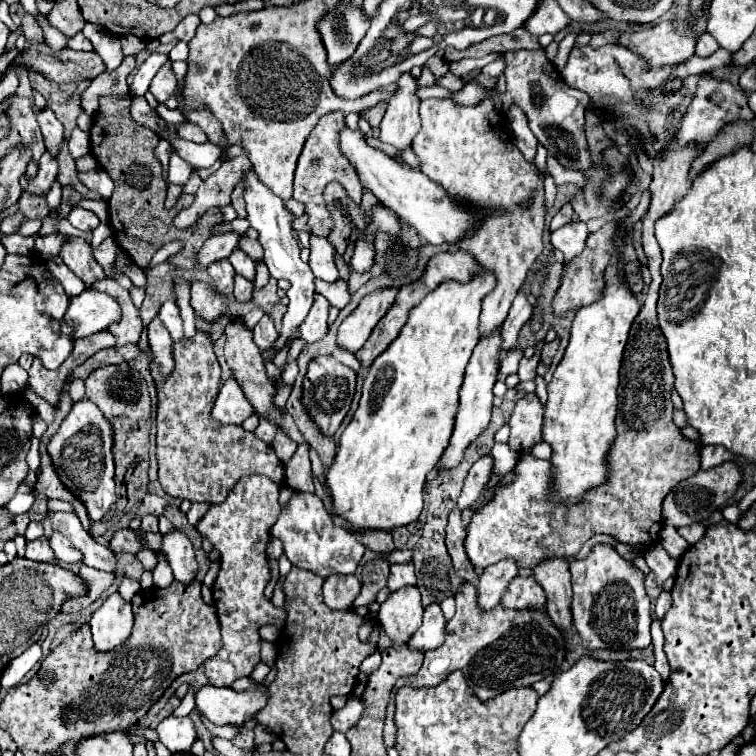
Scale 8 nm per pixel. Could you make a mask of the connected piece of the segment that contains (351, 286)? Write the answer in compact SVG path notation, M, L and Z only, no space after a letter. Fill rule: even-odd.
M351 270L350 272L351 273L348 281L348 290L350 294L353 294L369 281L370 274L368 272L364 274L357 274L354 273L355 271L353 270Z

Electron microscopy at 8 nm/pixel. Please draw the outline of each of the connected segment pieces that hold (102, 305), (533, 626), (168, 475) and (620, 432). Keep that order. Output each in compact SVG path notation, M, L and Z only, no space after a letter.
M85 290L81 296L71 298L71 306L65 314L65 322L75 330L75 338L103 332L111 324L119 322L119 304L97 290Z
M465 582L455 594L455 616L445 628L445 642L437 650L425 652L421 670L415 676L397 680L387 706L385 726L383 726L383 744L389 750L395 744L395 728L391 730L395 714L395 695L403 686L429 688L441 684L451 672L461 670L467 686L481 698L489 700L511 688L531 686L537 680L551 678L555 672L561 672L565 666L565 642L563 634L553 626L545 612L537 610L505 610L495 606L489 612L477 608L477 590Z
M199 332L191 340L181 340L173 348L175 356L175 370L169 374L169 378L163 378L153 362L153 356L149 352L151 361L151 375L158 389L157 409L157 464L159 464L159 484L165 490L165 494L175 498L187 498L191 502L223 502L235 482L247 474L263 474L271 478L279 488L285 486L283 482L283 464L277 458L275 450L259 440L253 432L245 432L241 426L225 426L215 424L211 420L211 404L215 402L215 396L219 394L219 362L213 354L213 344L207 334Z
M681 148L669 150L663 160L655 160L655 172L649 186L651 202L643 222L643 250L647 256L647 268L651 272L649 292L643 300L641 312L631 324L629 342L623 354L621 384L619 384L619 412L617 412L617 438L609 456L611 472L609 480L597 490L587 492L583 504L549 504L547 486L551 478L551 464L533 458L531 446L542 441L544 407L535 394L525 394L513 408L507 422L511 428L509 446L521 456L517 462L517 478L513 484L499 488L489 504L485 504L471 518L471 530L465 538L465 550L475 568L485 570L499 560L511 558L519 568L535 568L549 558L575 556L581 546L593 534L607 534L629 546L645 548L659 540L661 502L675 484L693 476L699 466L701 448L685 440L679 428L673 424L673 372L667 356L665 336L657 322L657 290L661 284L661 248L655 240L655 222L673 210L691 180L687 178L689 166L695 160L693 150Z

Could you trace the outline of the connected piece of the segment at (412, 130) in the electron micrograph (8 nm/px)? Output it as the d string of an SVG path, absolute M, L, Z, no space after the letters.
M403 74L397 80L397 90L387 102L385 116L381 120L381 140L397 148L409 148L415 134L421 128L419 118L417 82L411 74Z

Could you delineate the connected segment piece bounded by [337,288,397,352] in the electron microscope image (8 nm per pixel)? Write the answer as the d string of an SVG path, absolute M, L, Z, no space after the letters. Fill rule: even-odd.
M383 288L365 296L357 310L351 316L347 316L339 326L337 344L349 352L357 352L369 338L375 324L391 308L395 296L397 296L395 288Z

